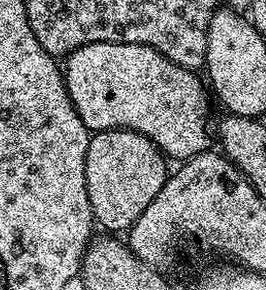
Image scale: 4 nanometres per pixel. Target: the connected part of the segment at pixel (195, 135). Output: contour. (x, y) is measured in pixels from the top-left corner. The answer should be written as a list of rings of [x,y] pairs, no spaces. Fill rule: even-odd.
[[[95,42],[94,44],[86,44],[82,48],[78,48],[72,54],[67,55],[62,62],[62,73],[64,76],[64,86],[68,90],[70,100],[78,112],[78,116],[82,116],[82,124],[86,124],[86,128],[89,132],[95,132],[98,130],[133,130],[142,136],[146,136],[151,142],[155,142],[169,159],[176,158],[175,160],[187,160],[205,153],[205,151],[209,149],[208,98],[210,102],[210,94],[206,89],[205,79],[201,77],[197,71],[187,70],[178,64],[174,64],[174,60],[170,60],[166,56],[162,56],[162,52],[158,52],[154,48],[143,46],[142,44],[126,44],[125,42]]]

